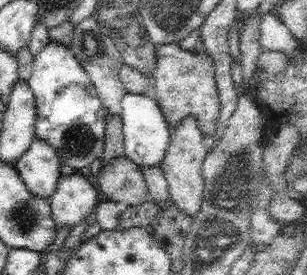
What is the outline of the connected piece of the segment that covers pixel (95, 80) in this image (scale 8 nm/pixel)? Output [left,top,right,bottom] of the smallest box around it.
[70,16,127,115]

